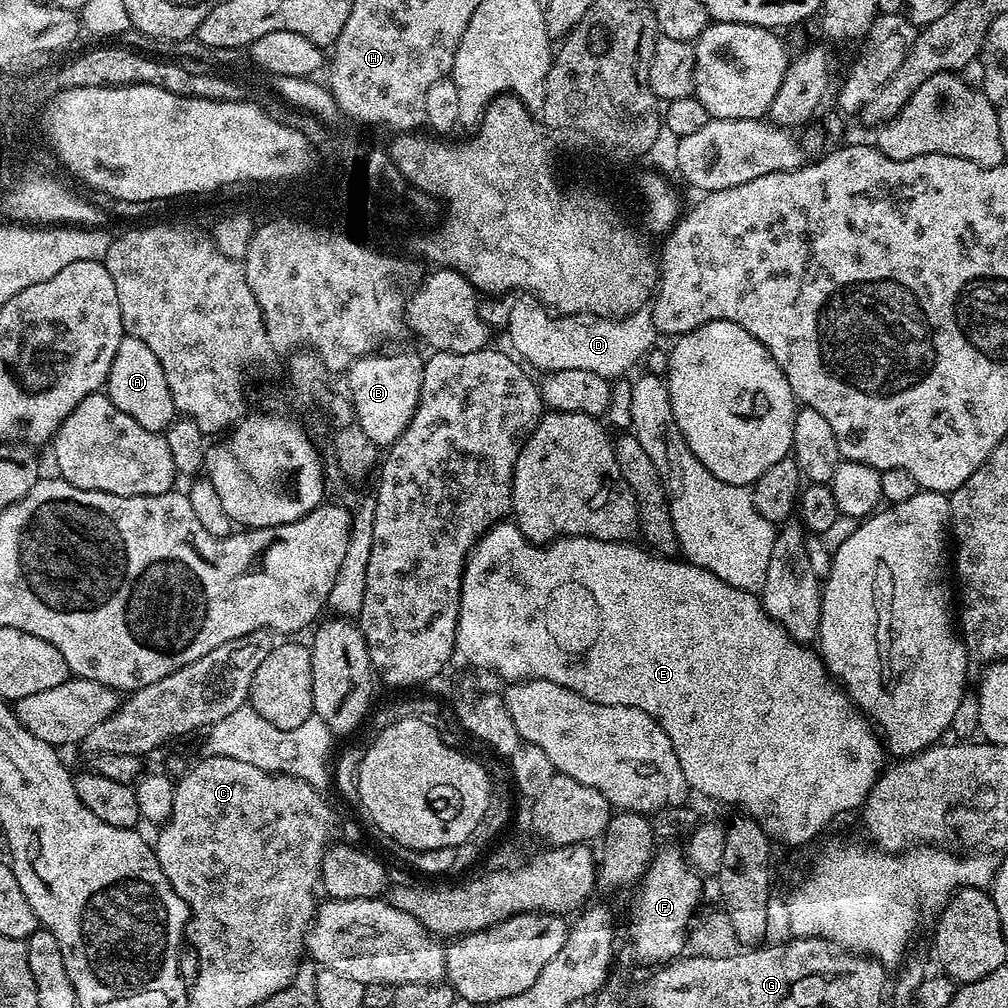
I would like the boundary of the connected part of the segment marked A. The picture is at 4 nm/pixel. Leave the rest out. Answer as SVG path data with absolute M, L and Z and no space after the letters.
M127 334L122 342L118 342L118 354L114 354L114 362L110 366L106 394L122 414L130 414L138 426L151 432L163 433L178 416L162 362L154 358L154 350L150 350L146 342Z

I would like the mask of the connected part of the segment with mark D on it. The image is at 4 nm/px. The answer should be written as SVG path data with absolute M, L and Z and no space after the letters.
M527 294L516 296L510 310L506 335L516 347L515 355L529 365L532 363L534 367L540 368L541 373L594 370L594 374L609 378L620 378L628 374L635 364L639 365L643 361L658 339L651 311L641 310L619 318L609 318L603 314L561 316L542 310L540 301Z

